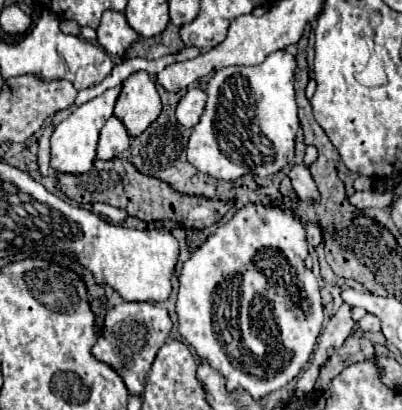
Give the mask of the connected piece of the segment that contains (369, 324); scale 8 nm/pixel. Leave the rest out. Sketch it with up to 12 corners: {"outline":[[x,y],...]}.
{"outline":[[374,315],[362,317],[358,323],[360,331],[374,333],[380,329],[380,321]]}

